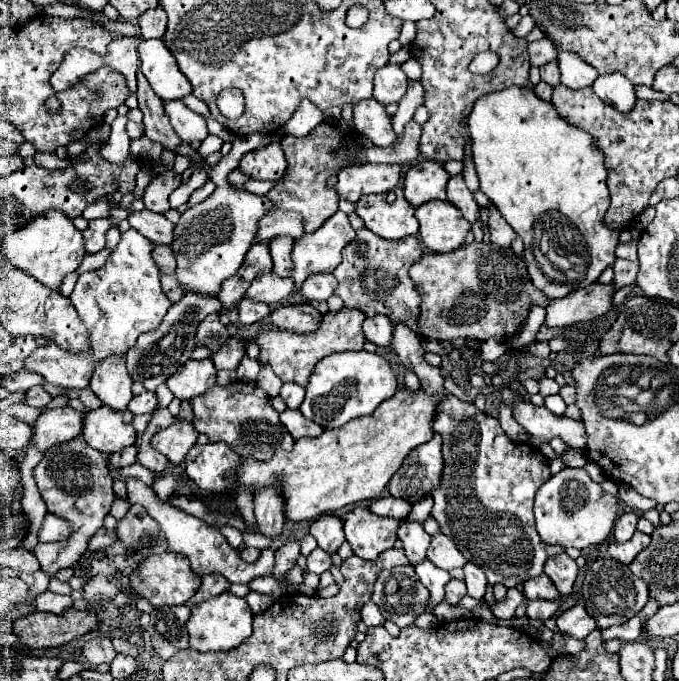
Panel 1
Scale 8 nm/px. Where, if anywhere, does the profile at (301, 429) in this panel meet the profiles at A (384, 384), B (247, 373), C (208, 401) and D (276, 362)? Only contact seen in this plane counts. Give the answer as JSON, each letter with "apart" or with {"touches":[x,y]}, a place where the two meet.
{"A":{"touches":[310,419]},"B":"apart","C":{"touches":[286,428]},"D":"apart"}

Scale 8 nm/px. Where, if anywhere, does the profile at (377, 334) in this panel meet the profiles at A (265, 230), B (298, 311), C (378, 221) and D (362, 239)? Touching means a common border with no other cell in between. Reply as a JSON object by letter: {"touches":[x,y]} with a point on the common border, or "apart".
{"A":"apart","B":"apart","C":"apart","D":{"touches":[383,316]}}

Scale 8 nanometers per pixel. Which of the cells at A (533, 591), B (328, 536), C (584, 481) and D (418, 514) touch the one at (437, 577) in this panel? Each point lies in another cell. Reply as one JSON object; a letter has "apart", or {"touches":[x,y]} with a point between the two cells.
{"A":"apart","B":"apart","C":"apart","D":"apart"}

